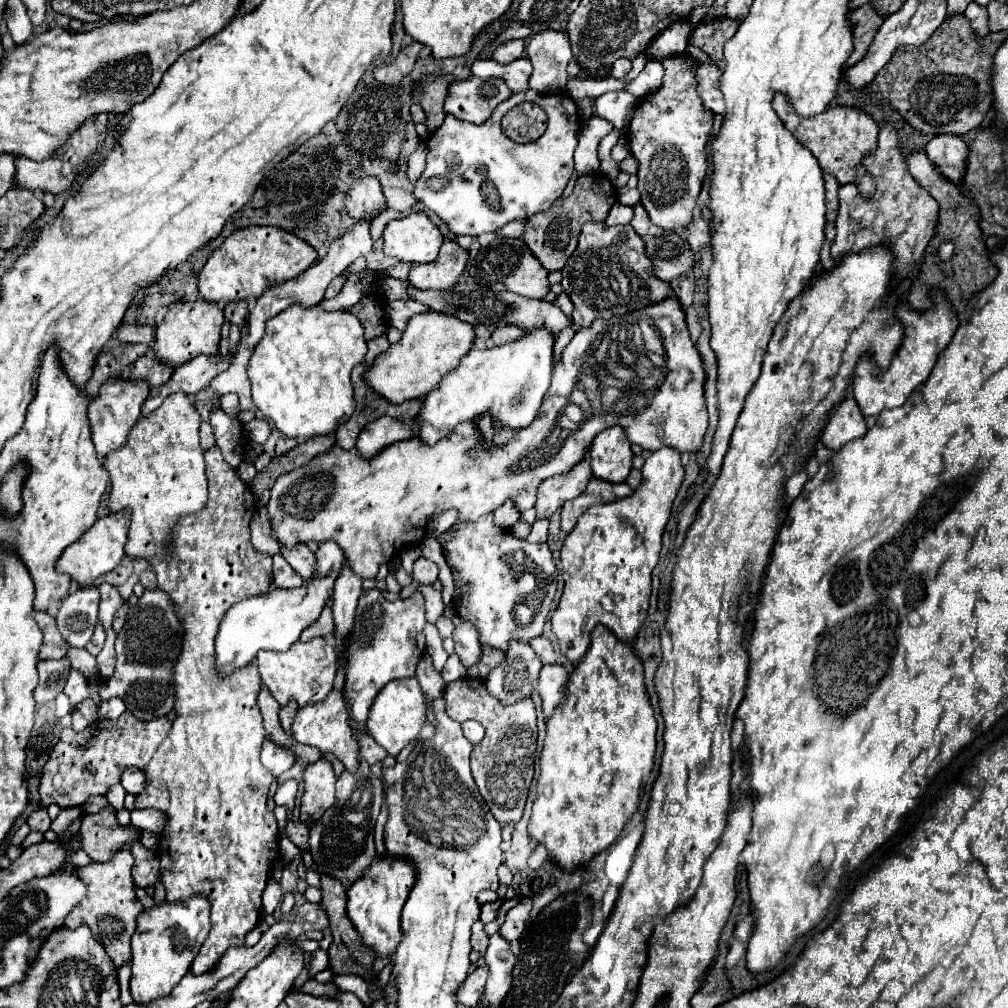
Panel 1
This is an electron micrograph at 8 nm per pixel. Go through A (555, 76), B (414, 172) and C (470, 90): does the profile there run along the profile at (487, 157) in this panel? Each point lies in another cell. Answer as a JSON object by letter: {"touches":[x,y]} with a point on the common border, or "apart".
{"A":{"touches":[546,93]},"B":{"touches":[425,163]},"C":{"touches":[471,121]}}

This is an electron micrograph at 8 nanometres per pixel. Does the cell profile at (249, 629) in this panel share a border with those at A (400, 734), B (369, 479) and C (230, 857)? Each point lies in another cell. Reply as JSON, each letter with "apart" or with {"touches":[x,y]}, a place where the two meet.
{"A":"apart","B":{"touches":[337,545]},"C":{"touches":[217,632]}}

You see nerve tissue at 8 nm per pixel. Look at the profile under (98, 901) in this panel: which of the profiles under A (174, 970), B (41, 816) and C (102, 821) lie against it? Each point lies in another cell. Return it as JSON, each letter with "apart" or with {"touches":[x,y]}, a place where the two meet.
{"A":{"touches":[132,935]},"B":"apart","C":{"touches":[108,859]}}

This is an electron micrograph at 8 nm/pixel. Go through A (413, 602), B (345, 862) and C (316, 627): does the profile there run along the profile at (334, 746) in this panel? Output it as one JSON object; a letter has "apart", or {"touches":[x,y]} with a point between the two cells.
{"A":{"touches":[348,705]},"B":{"touches":[355,770]},"C":"apart"}

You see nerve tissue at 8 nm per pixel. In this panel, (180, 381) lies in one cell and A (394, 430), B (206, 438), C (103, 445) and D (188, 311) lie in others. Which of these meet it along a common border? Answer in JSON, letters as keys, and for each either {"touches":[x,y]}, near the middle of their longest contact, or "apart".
{"A":"apart","B":"apart","C":{"touches":[144,400]},"D":{"touches":[196,357]}}

